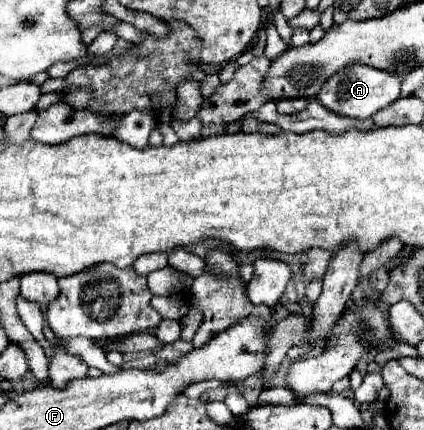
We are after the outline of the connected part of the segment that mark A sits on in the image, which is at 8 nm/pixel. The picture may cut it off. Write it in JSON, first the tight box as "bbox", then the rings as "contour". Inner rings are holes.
{"bbox":[317,65,403,119],"contour":[[[351,65],[351,69],[343,69],[335,73],[329,81],[325,81],[325,85],[317,95],[317,101],[337,115],[351,117],[351,119],[367,119],[377,111],[381,111],[383,107],[387,107],[389,103],[399,99],[401,81],[403,81],[401,75],[385,73],[367,65]]]}

